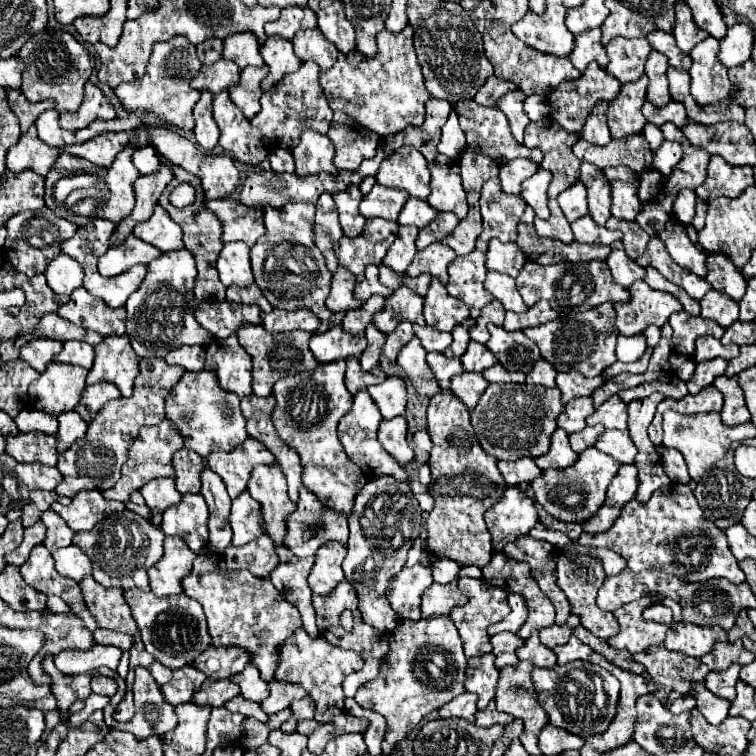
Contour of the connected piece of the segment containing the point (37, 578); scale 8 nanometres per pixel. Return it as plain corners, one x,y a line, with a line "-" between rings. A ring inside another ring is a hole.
44,544
34,546
28,560
22,564
20,572
22,572
22,578
26,580
28,586
32,586
44,594
60,596
70,606
70,610
74,614
78,614
78,618
84,622
84,626
90,632
96,630
96,622
92,620
92,616
84,604
84,598
80,594
80,586
74,580
58,574
58,570
54,568
52,554
46,550

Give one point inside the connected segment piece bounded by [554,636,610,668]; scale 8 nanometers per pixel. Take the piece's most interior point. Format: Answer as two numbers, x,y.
573,649

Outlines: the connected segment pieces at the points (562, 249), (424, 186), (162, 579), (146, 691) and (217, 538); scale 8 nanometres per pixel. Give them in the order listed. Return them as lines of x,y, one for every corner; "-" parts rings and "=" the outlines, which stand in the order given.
524,212
518,224
518,240
516,244
522,248
528,260
538,264
550,262
588,262
588,260
606,260
610,254
610,246
586,246
580,242
558,242
554,238
540,238
534,230
534,212
=
404,146
388,156
382,162
376,180
388,188
404,188
410,196
422,200
426,200
430,194
428,162
416,148
410,146
=
166,536
162,560
148,570
152,592
156,596
182,594
180,580
186,578
186,574
190,574
196,556
198,554
190,552
190,548
186,546
186,542
182,542
182,538
=
144,668
138,670
136,682
134,682
134,704
136,704
136,714
134,714
134,718
132,718
128,724
118,724
118,722
112,718
112,712
114,712
114,708
120,704
120,700
122,700
124,694
126,694
126,682
124,682
120,676
116,676
116,674
114,674
114,678
116,678
116,682
118,682
118,692
114,694
114,704
108,704
106,710
104,710
104,714
106,714
106,724
108,724
110,728
132,732
132,734
134,734
136,738
140,738
140,740
142,740
142,738
148,738
148,736
152,736
152,734
164,736
166,732
174,730
174,726
178,724
178,718
176,718
176,714
174,714
174,708
172,708
170,704
166,704
162,692
160,692
160,688
158,688
158,684
156,684
154,678
150,676
150,672
144,670
=
208,466
202,468
200,482
202,482
200,494
204,496
209,510
210,542
208,542
208,548
222,554
224,548
232,540
232,530
230,530
229,524
232,500
228,496
222,478
218,474
214,474

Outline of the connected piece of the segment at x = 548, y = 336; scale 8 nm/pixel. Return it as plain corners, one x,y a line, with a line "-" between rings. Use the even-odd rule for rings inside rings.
606,302
602,306
596,306
594,310
586,310
582,314
576,314
574,318
556,318
552,322
546,322
536,328
526,328
524,334
534,340
540,348
540,354
544,360
548,360
558,372
568,372
576,370
586,378
598,376
604,368
616,362
614,356
614,346
616,346
616,336
618,330
614,326
616,322
616,312
614,304

